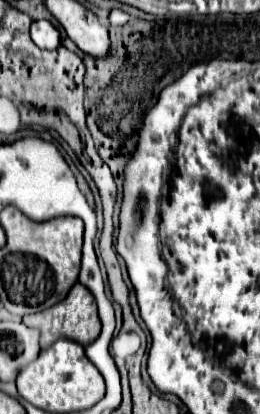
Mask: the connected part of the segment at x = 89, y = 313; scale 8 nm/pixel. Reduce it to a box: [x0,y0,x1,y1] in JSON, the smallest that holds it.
[24,283,100,349]

